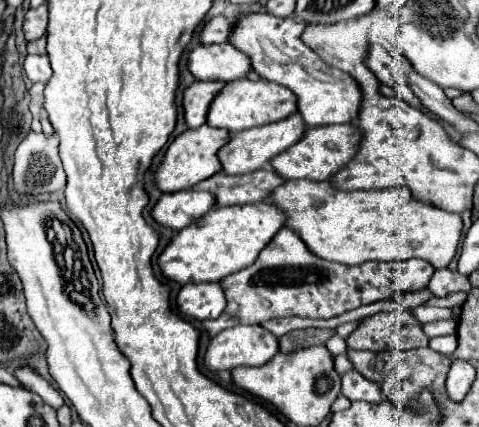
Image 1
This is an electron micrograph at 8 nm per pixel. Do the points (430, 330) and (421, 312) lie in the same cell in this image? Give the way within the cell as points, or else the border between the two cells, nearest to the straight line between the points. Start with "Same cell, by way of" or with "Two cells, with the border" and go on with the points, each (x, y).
Two cells, with the border (424, 325), (431, 322), (438, 322), (439, 320), (451, 321), (457, 319)

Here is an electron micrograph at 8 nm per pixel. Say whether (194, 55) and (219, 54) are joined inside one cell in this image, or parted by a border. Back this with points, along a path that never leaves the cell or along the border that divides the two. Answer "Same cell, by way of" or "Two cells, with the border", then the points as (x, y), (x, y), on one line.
Same cell, by way of (209, 62)

